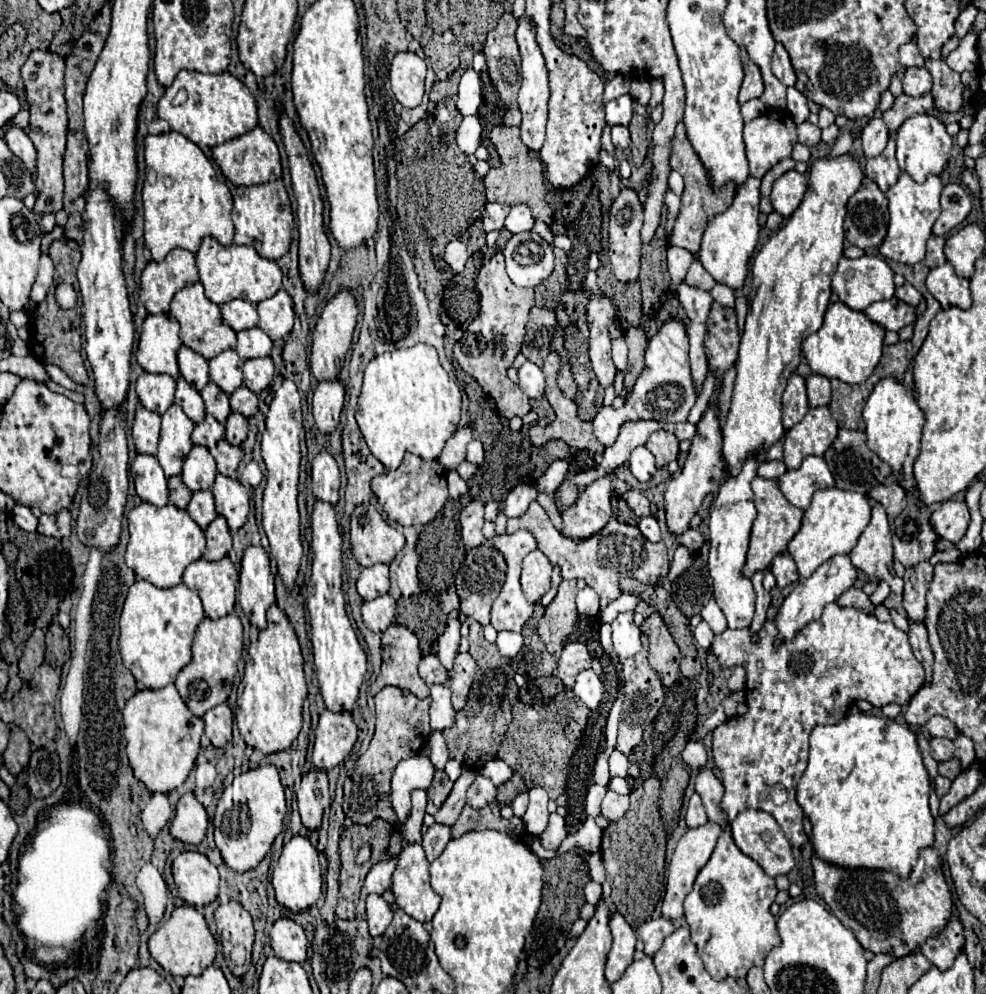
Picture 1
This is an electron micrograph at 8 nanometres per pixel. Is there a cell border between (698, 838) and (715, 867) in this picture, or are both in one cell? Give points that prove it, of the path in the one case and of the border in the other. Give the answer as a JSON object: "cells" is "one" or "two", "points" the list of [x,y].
{"cells":"two","points":[[684,917],[684,900],[693,890],[698,872],[704,868],[706,862],[710,859],[718,838],[722,833],[722,827],[719,824],[709,823]]}

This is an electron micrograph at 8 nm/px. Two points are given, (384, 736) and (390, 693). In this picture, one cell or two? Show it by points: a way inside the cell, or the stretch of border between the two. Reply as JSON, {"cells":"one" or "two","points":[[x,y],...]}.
{"cells":"one","points":[[383,736]]}

